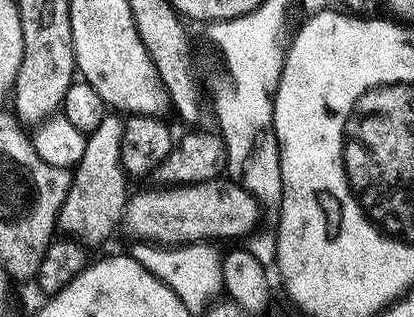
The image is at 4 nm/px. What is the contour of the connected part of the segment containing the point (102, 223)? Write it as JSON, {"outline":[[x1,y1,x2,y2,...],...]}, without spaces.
{"outline":[[107,113,104,120,100,120,100,128,96,132,86,135,84,144,84,156,80,156,78,165,73,167,70,187,66,193,64,204,58,213,57,229,67,230,67,235,73,236,83,247,98,246,114,229,119,229,126,213,126,203,128,201,128,175,122,168,122,158,120,148,122,147,122,124,123,119,117,113]]}

